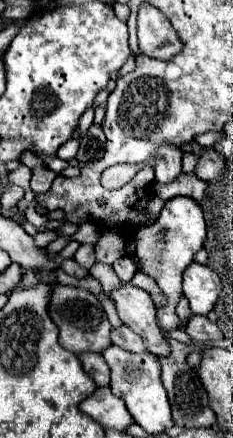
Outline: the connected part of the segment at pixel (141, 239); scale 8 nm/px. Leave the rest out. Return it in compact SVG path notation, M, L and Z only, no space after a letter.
M176 197L166 201L156 223L148 225L146 229L140 229L134 237L136 255L142 263L142 273L148 273L152 279L156 279L156 283L168 297L168 305L158 309L158 325L164 331L172 331L180 325L174 307L182 297L182 273L194 261L194 253L202 247L204 239L206 239L206 223L202 207L190 197Z

